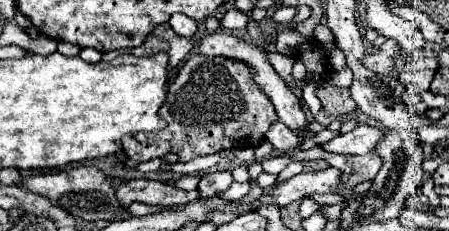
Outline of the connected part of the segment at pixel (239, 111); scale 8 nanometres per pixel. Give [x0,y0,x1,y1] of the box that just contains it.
[125,55,277,163]

